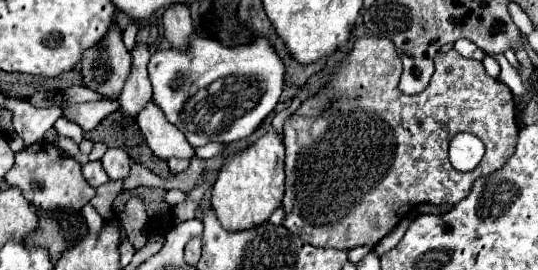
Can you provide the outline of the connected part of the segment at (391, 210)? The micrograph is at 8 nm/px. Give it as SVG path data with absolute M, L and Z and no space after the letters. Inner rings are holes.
M362 37L354 43L352 53L340 63L338 71L334 73L334 77L330 79L330 83L316 95L306 99L284 123L284 145L286 145L286 195L282 201L282 207L286 211L286 219L284 225L288 231L296 233L298 237L302 237L304 243L314 245L314 247L334 247L334 249L352 249L352 247L360 247L360 245L370 245L374 247L384 235L388 235L396 223L406 217L410 213L412 207L420 205L420 203L432 203L432 205L442 205L442 203L450 203L456 205L460 203L466 193L472 191L472 185L476 183L476 179L486 177L498 169L502 169L506 165L506 161L514 155L514 147L518 141L518 123L516 123L516 103L514 103L514 95L510 91L508 85L504 85L502 81L486 75L482 61L474 61L474 59L464 59L462 55L454 53L452 49L448 53L436 53L436 71L430 79L430 85L420 93L420 95L404 95L398 89L398 81L402 75L402 63L398 59L398 53L394 49L394 43L384 39L384 37ZM336 99L328 109L322 111L322 103ZM458 133L472 133L476 135L484 145L486 145L486 155L482 157L480 165L474 171L462 173L456 171L452 167L452 163L448 161L448 143L454 135Z

